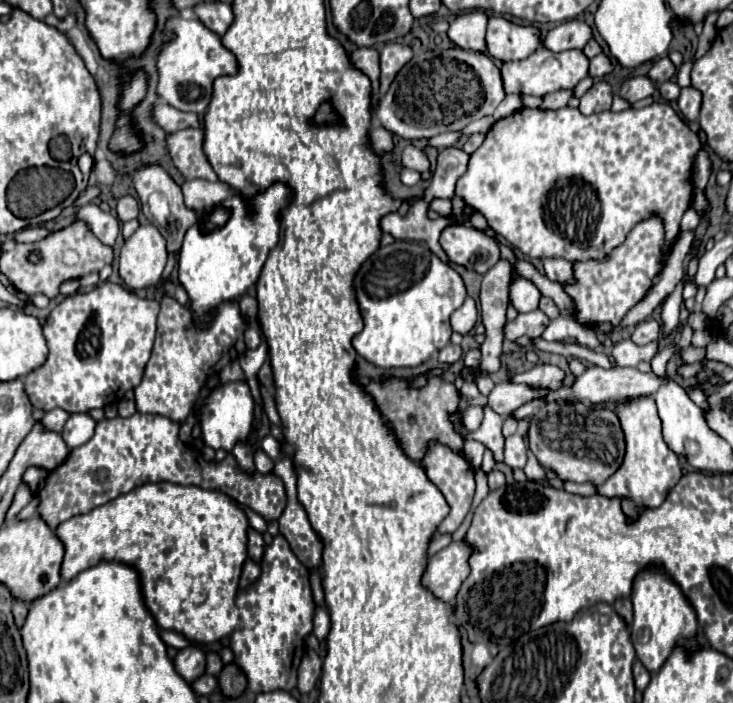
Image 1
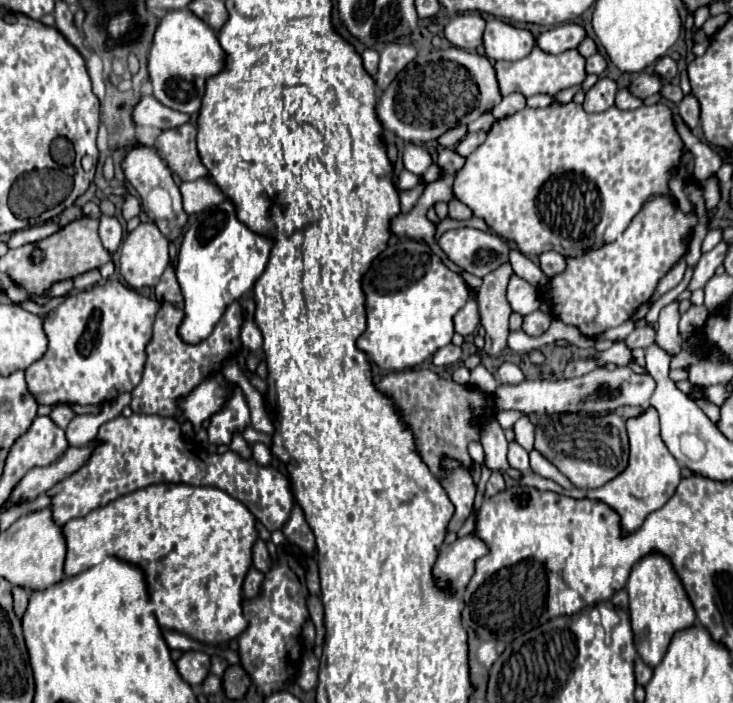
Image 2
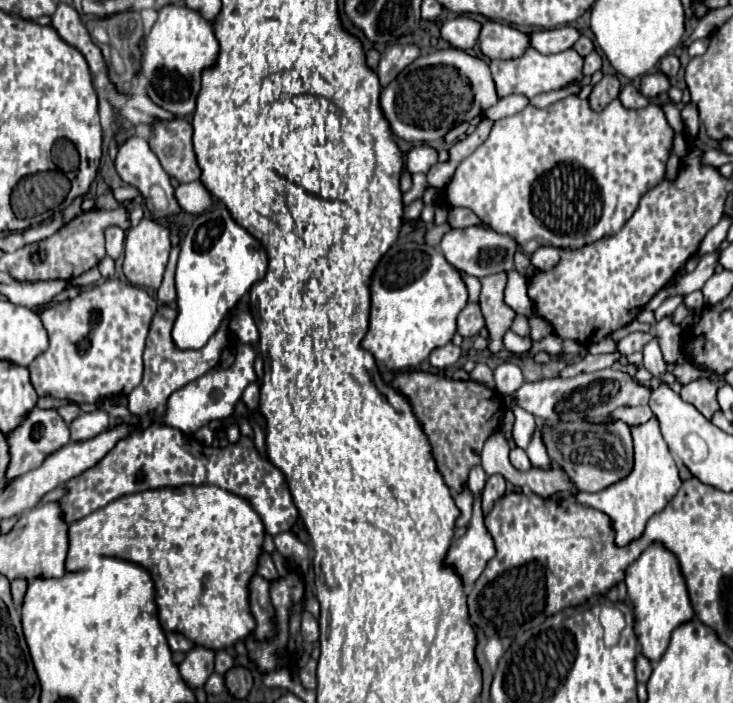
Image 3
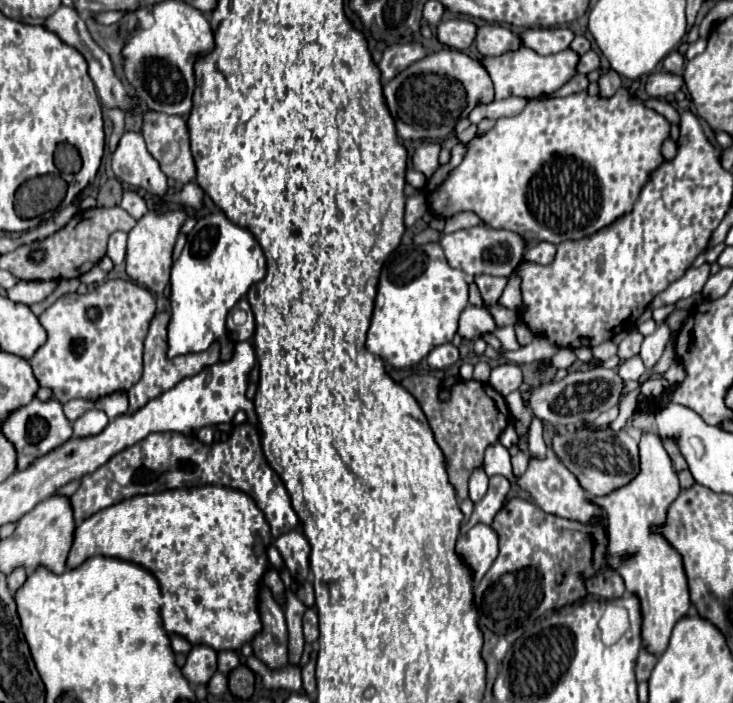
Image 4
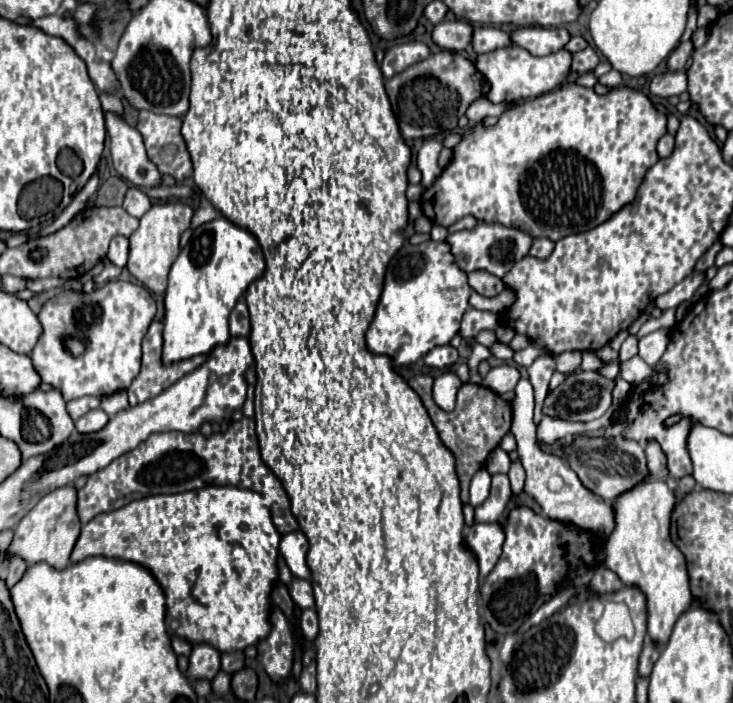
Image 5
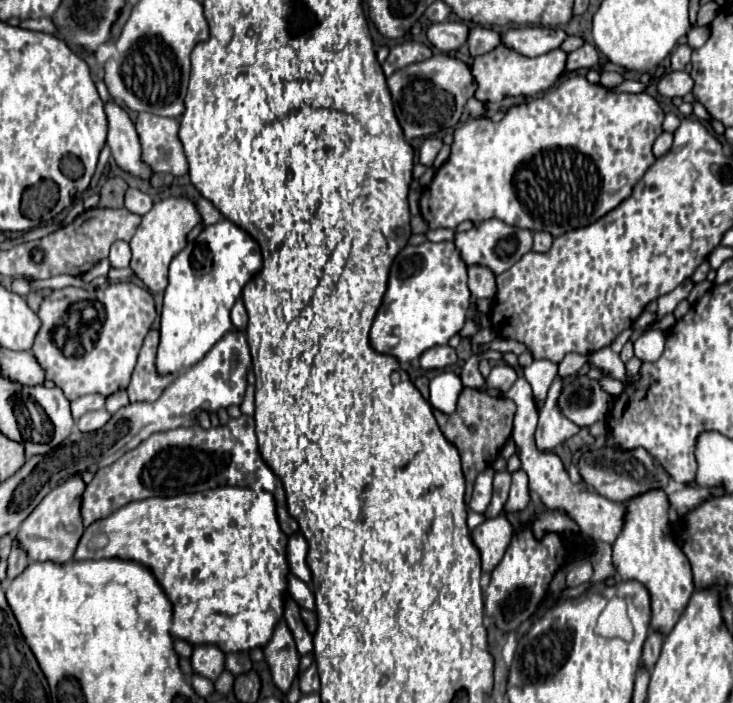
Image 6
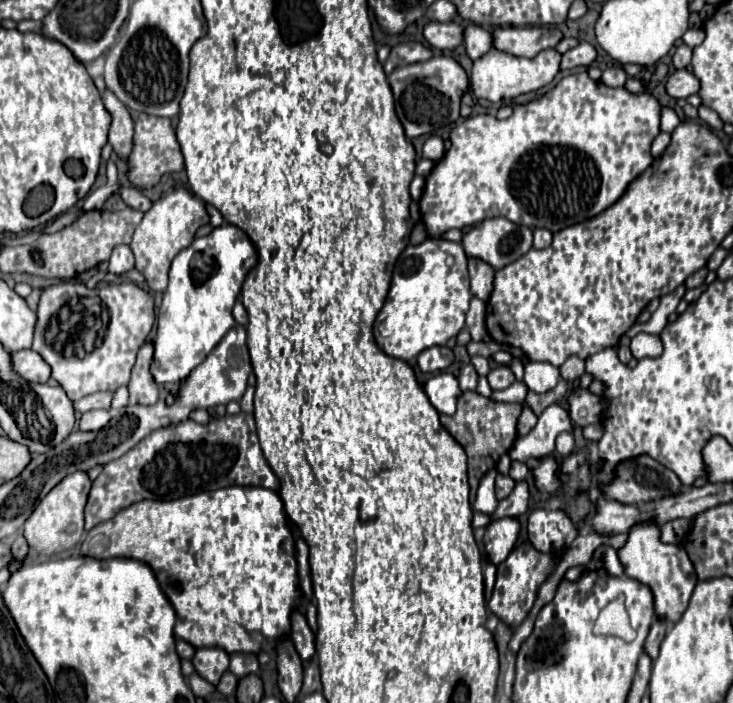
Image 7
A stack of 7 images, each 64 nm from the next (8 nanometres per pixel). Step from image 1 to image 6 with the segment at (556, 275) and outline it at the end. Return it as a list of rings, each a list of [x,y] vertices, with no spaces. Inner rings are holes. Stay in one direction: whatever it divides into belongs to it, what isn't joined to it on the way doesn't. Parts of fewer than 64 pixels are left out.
[[[536,232],[534,234],[534,252],[548,252],[552,246],[552,236],[548,232]]]

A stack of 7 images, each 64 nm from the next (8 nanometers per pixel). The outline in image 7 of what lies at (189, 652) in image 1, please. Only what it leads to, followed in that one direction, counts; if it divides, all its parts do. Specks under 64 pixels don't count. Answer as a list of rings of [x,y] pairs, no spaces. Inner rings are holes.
[[[198,648],[192,658],[192,664],[204,680],[218,684],[222,674],[228,670],[230,658],[222,648]]]

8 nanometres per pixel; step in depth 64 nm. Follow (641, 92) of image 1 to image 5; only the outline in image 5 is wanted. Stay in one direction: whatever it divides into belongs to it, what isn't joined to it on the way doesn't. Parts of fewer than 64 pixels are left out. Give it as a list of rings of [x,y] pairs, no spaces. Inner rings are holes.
[[[664,72],[656,74],[650,80],[650,94],[660,96],[660,98],[670,98],[670,96],[680,96],[686,92],[688,80],[684,72]]]

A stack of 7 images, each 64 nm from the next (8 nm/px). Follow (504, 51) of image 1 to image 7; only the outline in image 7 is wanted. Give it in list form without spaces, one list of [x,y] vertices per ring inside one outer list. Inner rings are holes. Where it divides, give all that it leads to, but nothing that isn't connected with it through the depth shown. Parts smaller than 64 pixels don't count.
[[[468,24],[464,30],[464,46],[470,58],[480,58],[484,56],[492,46],[494,46],[494,38],[492,32],[484,30],[478,24]]]

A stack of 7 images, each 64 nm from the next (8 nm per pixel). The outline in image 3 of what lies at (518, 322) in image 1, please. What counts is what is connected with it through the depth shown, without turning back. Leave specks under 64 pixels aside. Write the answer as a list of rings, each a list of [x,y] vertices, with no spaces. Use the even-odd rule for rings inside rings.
[[[534,314],[534,316],[528,318],[528,322],[530,322],[530,338],[532,340],[540,340],[540,338],[552,334],[552,328],[550,328],[548,320],[544,320],[542,316]]]

